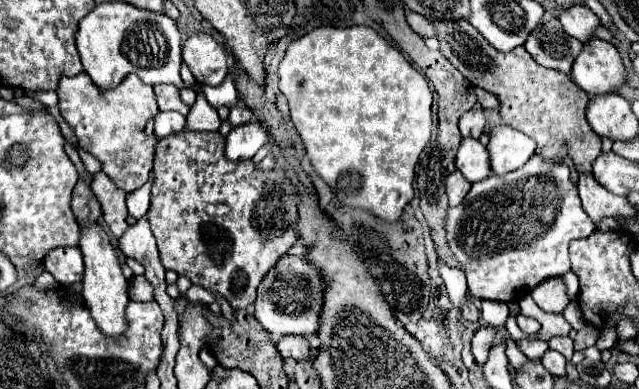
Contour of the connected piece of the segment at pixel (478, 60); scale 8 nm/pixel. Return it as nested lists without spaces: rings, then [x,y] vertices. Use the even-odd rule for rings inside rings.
[[[431,19],[431,23],[435,25],[441,53],[453,63],[453,67],[459,69],[475,87],[499,97],[499,113],[505,125],[533,137],[537,141],[537,153],[545,159],[561,161],[565,155],[569,155],[577,171],[591,171],[593,161],[601,153],[601,139],[595,135],[595,131],[591,133],[585,119],[589,95],[581,91],[569,75],[537,65],[525,47],[517,47],[509,53],[495,51],[495,47],[491,47],[465,19],[455,23],[435,23]]]

